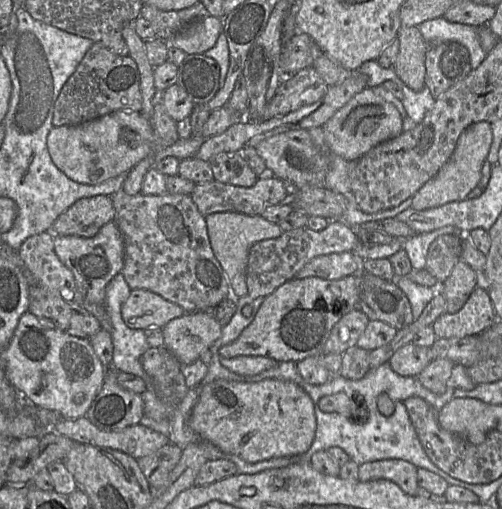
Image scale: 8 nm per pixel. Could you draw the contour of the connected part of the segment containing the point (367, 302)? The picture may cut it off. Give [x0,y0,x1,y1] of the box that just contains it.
[358,270,414,330]

